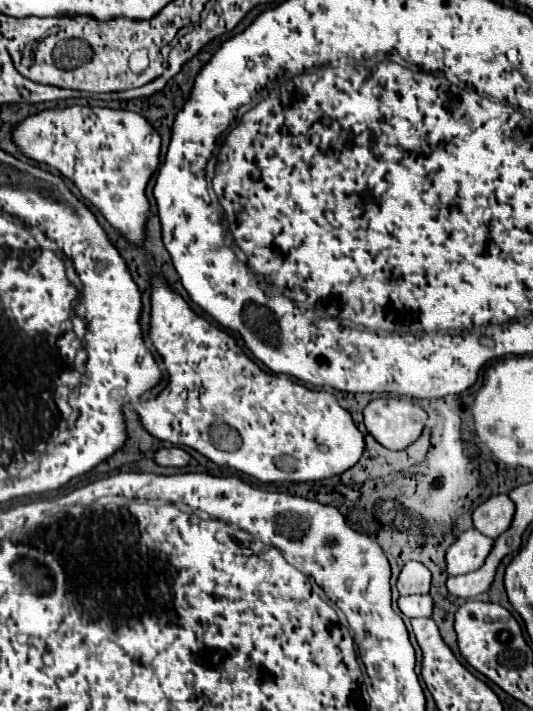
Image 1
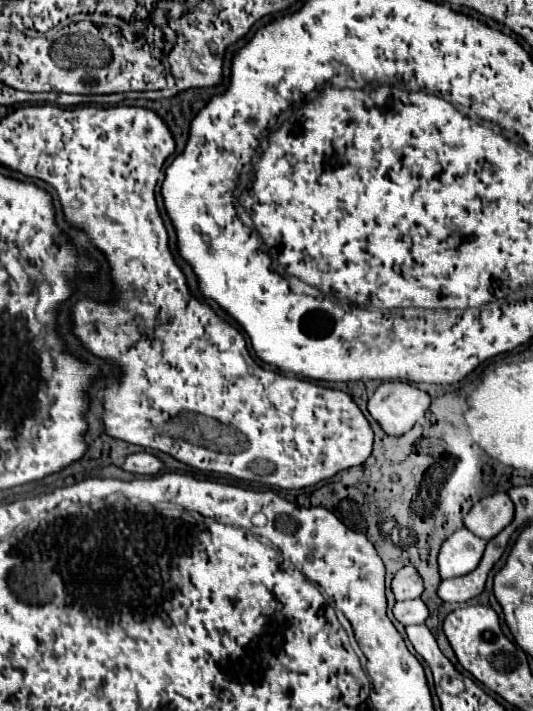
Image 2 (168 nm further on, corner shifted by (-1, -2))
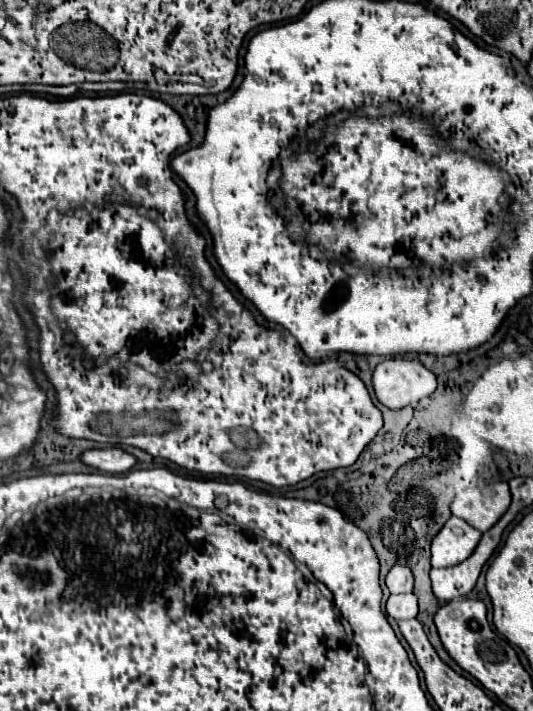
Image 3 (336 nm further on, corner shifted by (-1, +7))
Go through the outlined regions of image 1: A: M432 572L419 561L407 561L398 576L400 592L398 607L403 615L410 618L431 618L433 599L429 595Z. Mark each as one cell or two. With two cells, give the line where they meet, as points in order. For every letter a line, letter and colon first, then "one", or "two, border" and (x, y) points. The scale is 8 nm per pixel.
A: two, border (428, 594), (412, 593), (401, 596)

